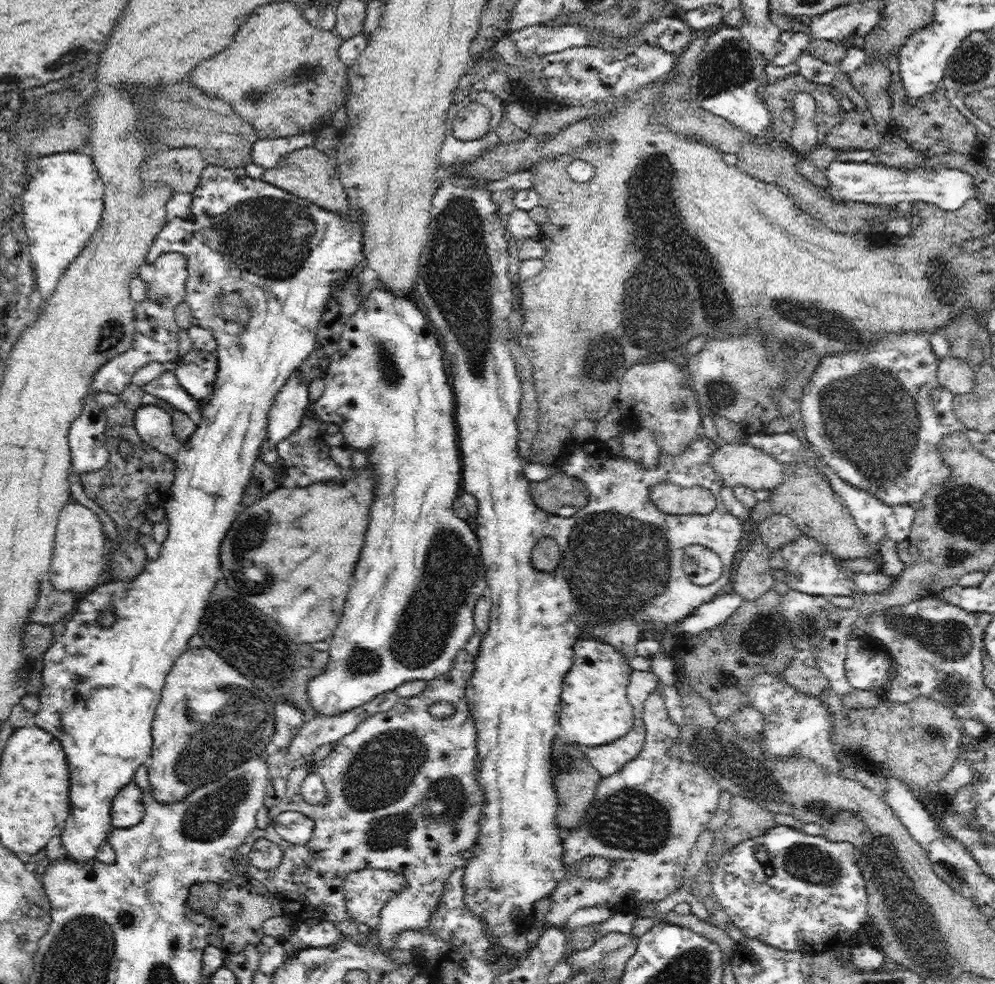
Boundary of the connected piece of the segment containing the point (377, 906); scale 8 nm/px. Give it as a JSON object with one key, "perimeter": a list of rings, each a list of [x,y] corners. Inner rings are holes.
{"perimeter":[[[364,869],[352,870],[346,874],[344,880],[345,901],[347,914],[352,921],[364,922],[370,927],[369,934],[376,931],[379,922],[379,915],[387,900],[396,896],[406,886],[406,879],[401,872],[386,869]]]}

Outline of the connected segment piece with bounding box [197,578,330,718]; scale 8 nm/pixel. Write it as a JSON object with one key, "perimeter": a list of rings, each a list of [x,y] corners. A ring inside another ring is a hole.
{"perimeter":[[[220,578],[213,588],[207,602],[197,632],[204,639],[204,645],[218,653],[232,667],[254,682],[260,690],[268,692],[272,702],[288,699],[298,707],[306,718],[315,715],[315,710],[309,703],[307,686],[311,678],[318,676],[326,668],[330,655],[324,648],[314,650],[310,644],[294,644],[282,630],[272,630],[272,618],[264,616],[260,609],[254,608],[243,600],[239,594],[230,589],[226,581]],[[308,656],[308,664],[302,664]]]}

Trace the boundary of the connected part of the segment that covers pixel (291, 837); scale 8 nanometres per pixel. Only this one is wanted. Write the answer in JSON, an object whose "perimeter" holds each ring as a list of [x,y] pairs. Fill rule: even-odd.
{"perimeter":[[[284,812],[275,819],[277,834],[291,846],[304,846],[314,832],[314,821],[298,812]]]}

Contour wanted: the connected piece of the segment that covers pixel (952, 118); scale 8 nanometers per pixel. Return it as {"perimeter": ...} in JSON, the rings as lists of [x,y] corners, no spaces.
{"perimeter":[[[900,73],[892,74],[891,82],[891,120],[894,128],[900,130],[900,138],[903,138],[914,150],[928,152],[930,146],[935,145],[938,139],[946,139],[950,143],[950,150],[969,155],[974,149],[976,127],[948,101],[942,84],[932,94],[925,95],[919,102],[911,107],[904,105],[907,95],[902,85]]]}

